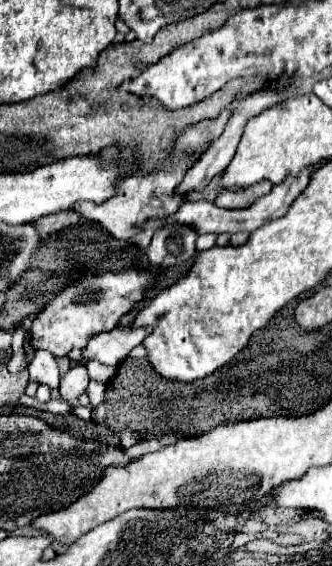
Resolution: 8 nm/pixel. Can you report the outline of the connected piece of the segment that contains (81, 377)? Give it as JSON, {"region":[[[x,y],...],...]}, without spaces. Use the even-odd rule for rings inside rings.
{"region":[[[71,368],[61,378],[61,384],[59,384],[59,396],[61,396],[61,400],[75,402],[87,390],[87,384],[89,384],[87,370],[85,368]]]}

